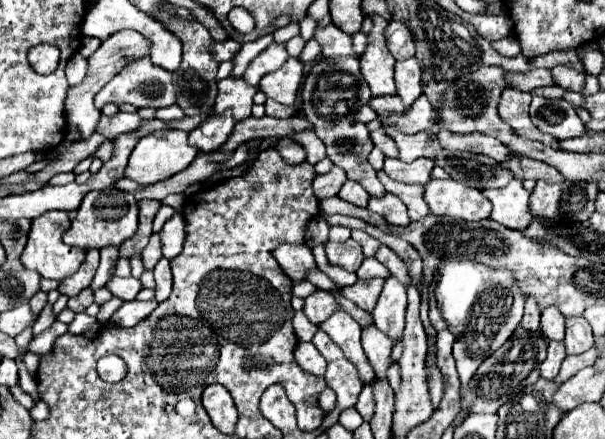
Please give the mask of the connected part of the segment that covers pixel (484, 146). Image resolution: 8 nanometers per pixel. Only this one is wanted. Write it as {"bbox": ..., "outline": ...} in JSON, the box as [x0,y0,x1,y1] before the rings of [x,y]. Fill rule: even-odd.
{"bbox":[437,123,513,161],"outline":[[[443,123],[439,125],[437,137],[439,137],[439,143],[445,149],[481,153],[481,155],[487,155],[487,157],[491,157],[495,161],[503,161],[505,157],[511,157],[513,155],[509,149],[505,149],[505,145],[501,145],[501,141],[497,141],[493,137],[487,137],[483,133],[469,133],[469,135],[453,133]]]}

